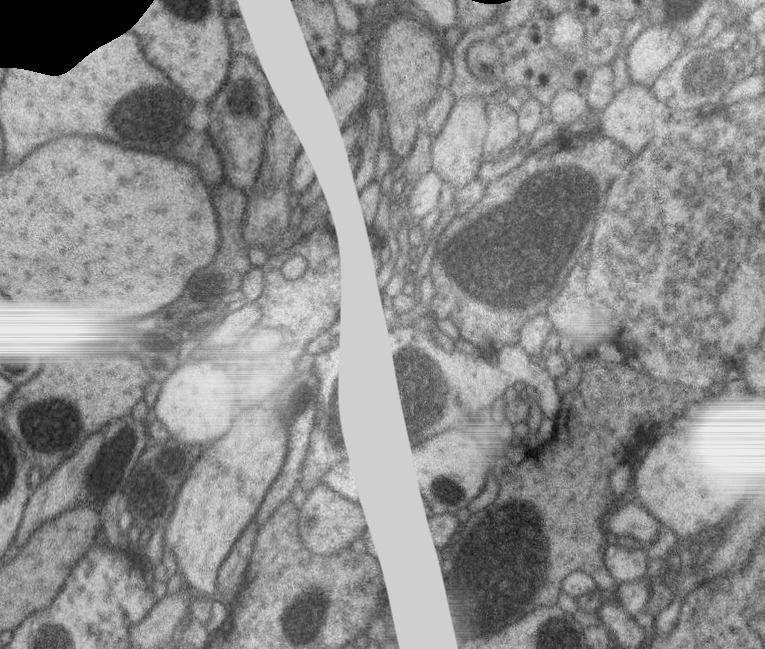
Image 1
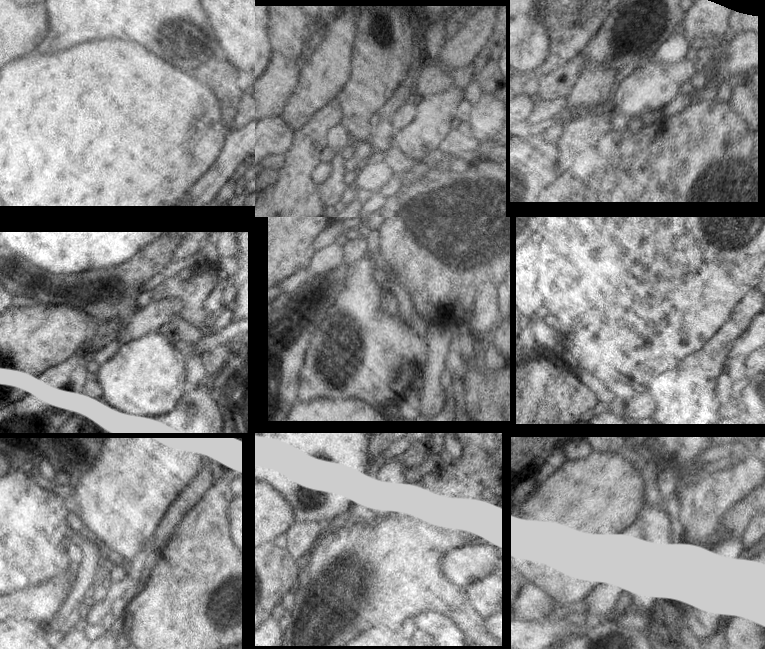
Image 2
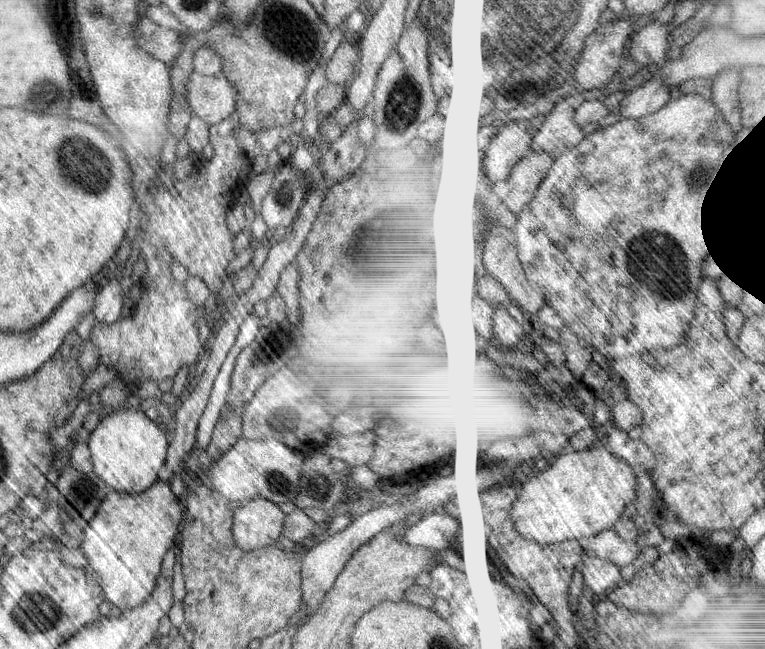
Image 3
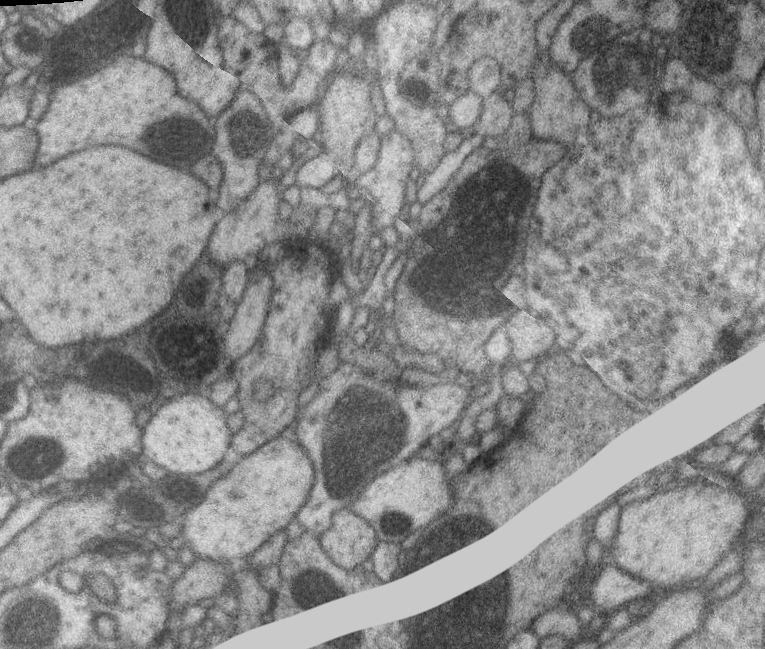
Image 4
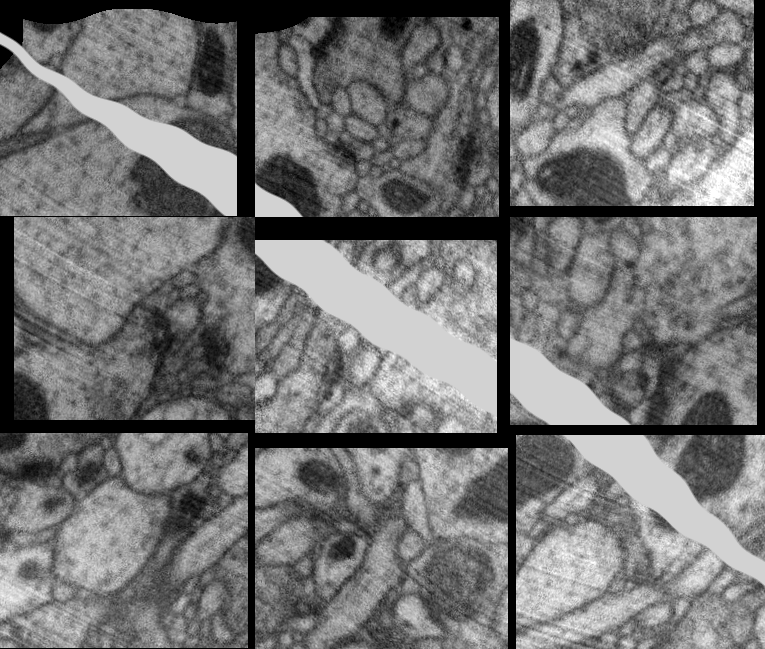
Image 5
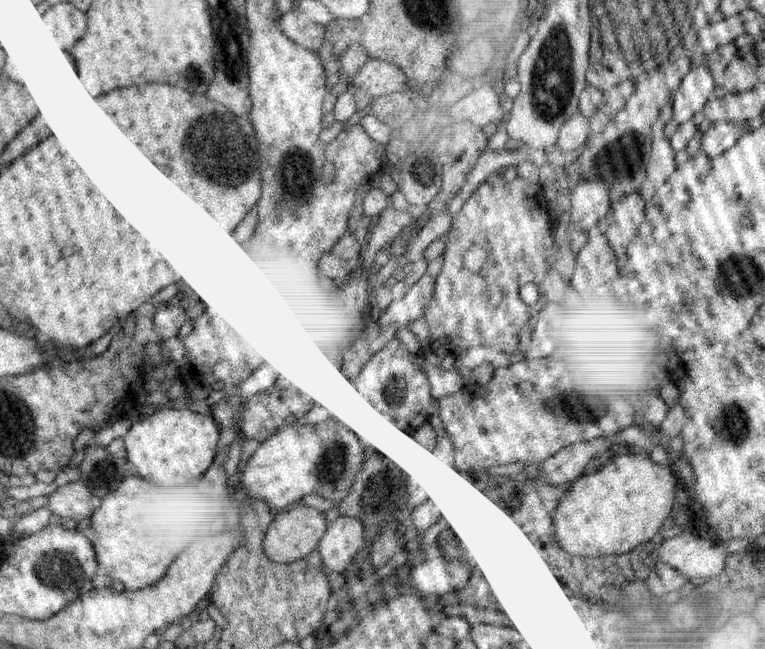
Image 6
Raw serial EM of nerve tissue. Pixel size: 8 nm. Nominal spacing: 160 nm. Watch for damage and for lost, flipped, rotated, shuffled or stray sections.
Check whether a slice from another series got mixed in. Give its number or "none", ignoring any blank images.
none

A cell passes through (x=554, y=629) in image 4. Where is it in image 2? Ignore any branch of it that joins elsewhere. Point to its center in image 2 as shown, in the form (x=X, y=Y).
(x=532, y=605)

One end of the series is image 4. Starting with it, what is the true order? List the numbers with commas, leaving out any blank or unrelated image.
4, 1, 2, 3, 6, 5

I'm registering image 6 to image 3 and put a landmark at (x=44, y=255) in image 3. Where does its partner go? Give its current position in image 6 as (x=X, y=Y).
(x=118, y=270)

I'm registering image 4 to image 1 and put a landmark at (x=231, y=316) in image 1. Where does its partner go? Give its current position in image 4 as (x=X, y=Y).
(x=212, y=341)

